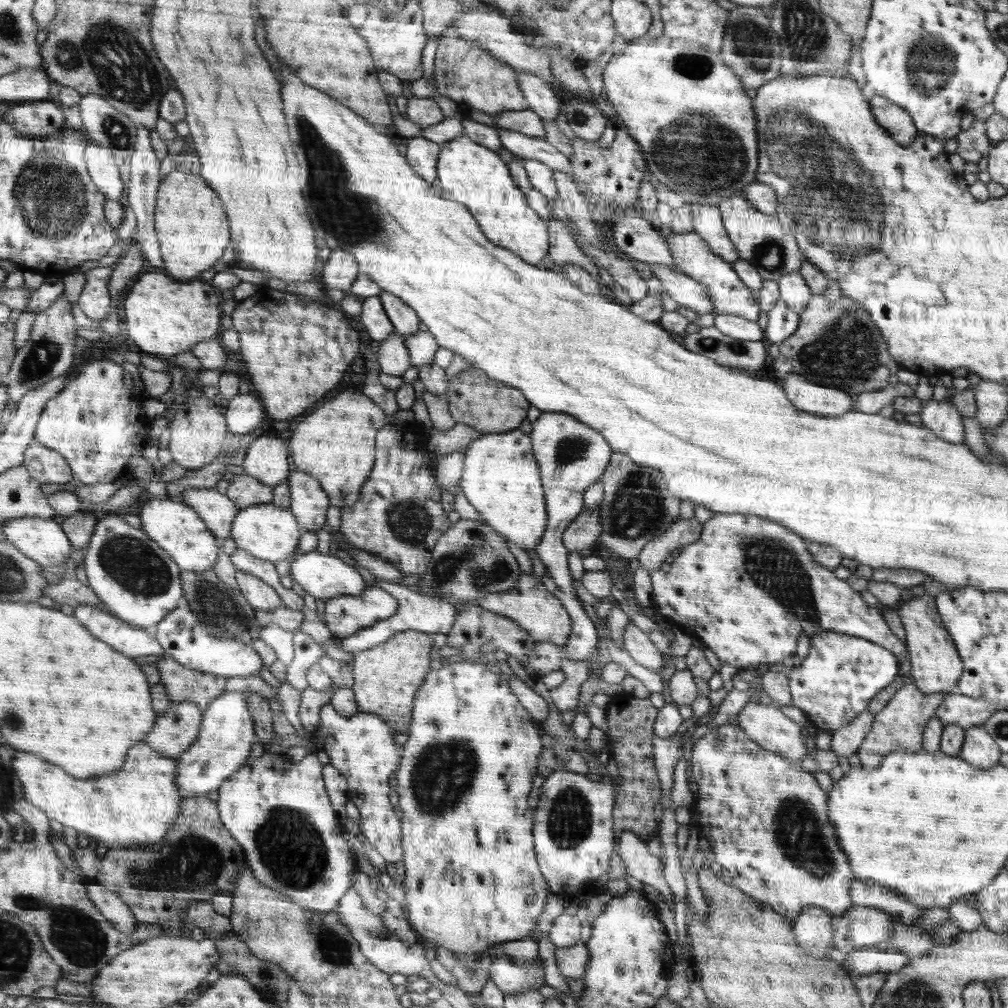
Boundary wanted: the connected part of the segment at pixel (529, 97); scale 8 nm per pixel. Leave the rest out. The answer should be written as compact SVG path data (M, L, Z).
M530 72L520 73L520 88L525 96L525 100L529 102L529 109L533 110L544 122L555 124L558 114L560 114L560 106L558 98L552 87L543 82L540 76L534 76Z

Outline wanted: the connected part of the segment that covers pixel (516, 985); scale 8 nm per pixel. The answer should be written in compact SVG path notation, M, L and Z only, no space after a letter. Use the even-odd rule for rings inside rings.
M507 955L492 958L488 974L490 980L505 996L529 991L537 996L538 990L545 984L542 965L519 966L512 957Z

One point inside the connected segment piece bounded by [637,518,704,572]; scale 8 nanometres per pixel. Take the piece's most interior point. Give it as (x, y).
(683, 532)

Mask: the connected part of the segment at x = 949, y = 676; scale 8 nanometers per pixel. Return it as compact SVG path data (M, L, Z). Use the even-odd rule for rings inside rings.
M924 594L912 598L910 602L904 602L897 610L908 646L908 656L911 662L910 679L916 684L916 688L927 695L950 694L956 692L957 684L964 674L964 661L957 651L957 645L953 643L953 637L945 628L941 620L940 612L937 608L937 598Z

